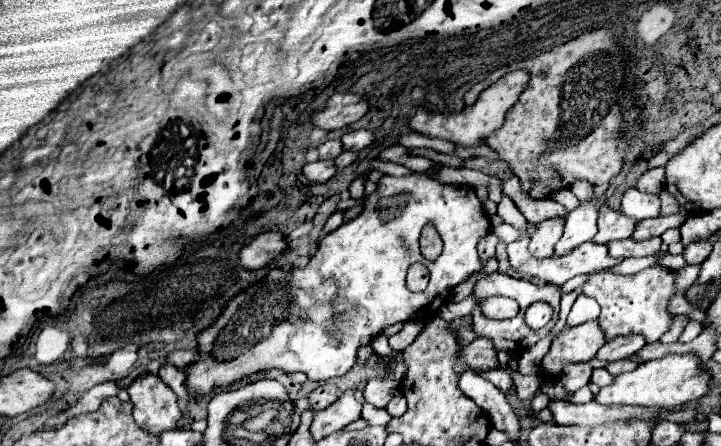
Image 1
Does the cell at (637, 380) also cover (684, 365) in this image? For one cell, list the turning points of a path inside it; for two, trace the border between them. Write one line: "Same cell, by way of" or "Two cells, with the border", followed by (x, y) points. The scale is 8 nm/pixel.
Same cell, by way of (661, 382)

